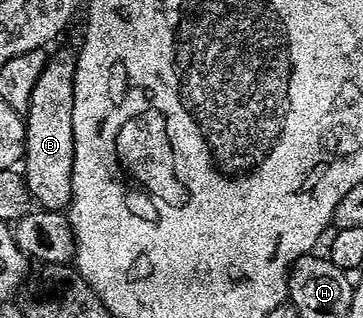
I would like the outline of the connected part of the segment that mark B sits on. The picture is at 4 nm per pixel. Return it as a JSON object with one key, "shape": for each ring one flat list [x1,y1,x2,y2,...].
{"shape":[[60,50,45,61,25,111,26,144,22,159,24,183,33,201,46,210,63,211,71,205,74,160,74,76,76,54]]}

